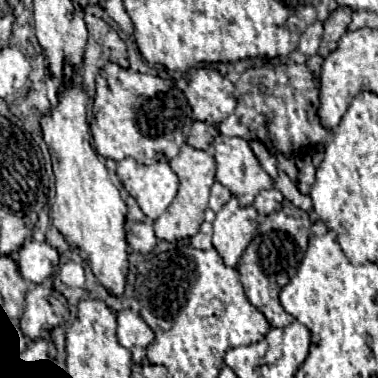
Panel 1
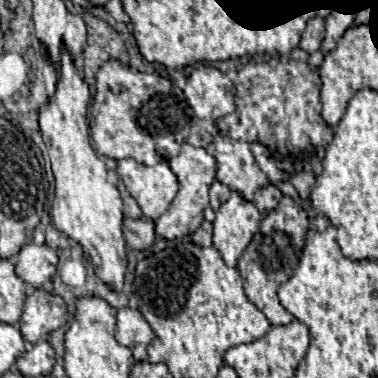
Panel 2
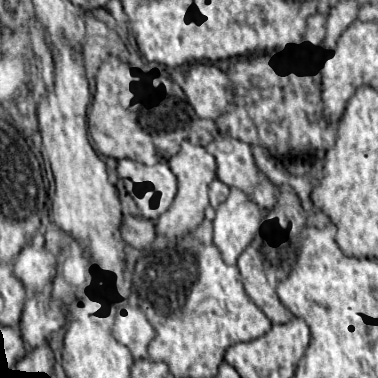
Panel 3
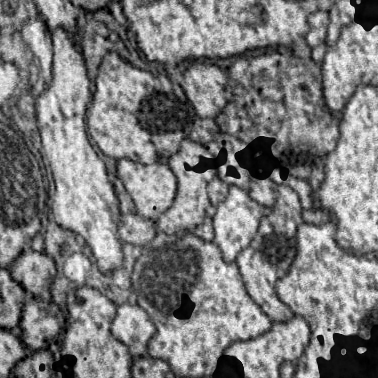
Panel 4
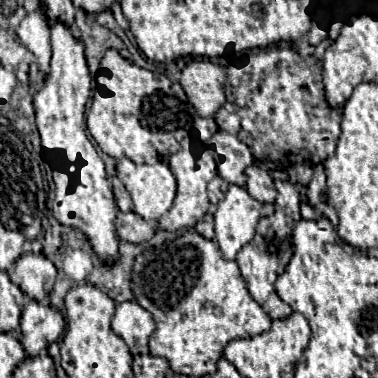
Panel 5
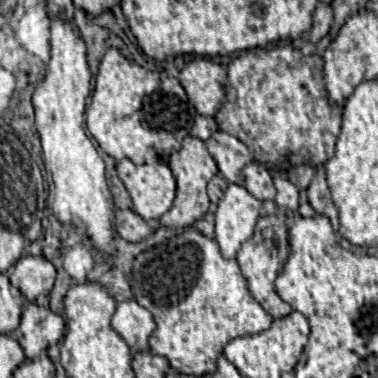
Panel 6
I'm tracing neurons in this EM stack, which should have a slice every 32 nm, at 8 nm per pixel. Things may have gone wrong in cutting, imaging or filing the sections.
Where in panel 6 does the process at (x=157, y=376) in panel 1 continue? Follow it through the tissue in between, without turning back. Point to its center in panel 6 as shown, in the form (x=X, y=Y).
(x=150, y=369)

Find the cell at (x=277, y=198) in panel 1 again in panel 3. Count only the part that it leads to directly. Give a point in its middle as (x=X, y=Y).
(x=265, y=195)

